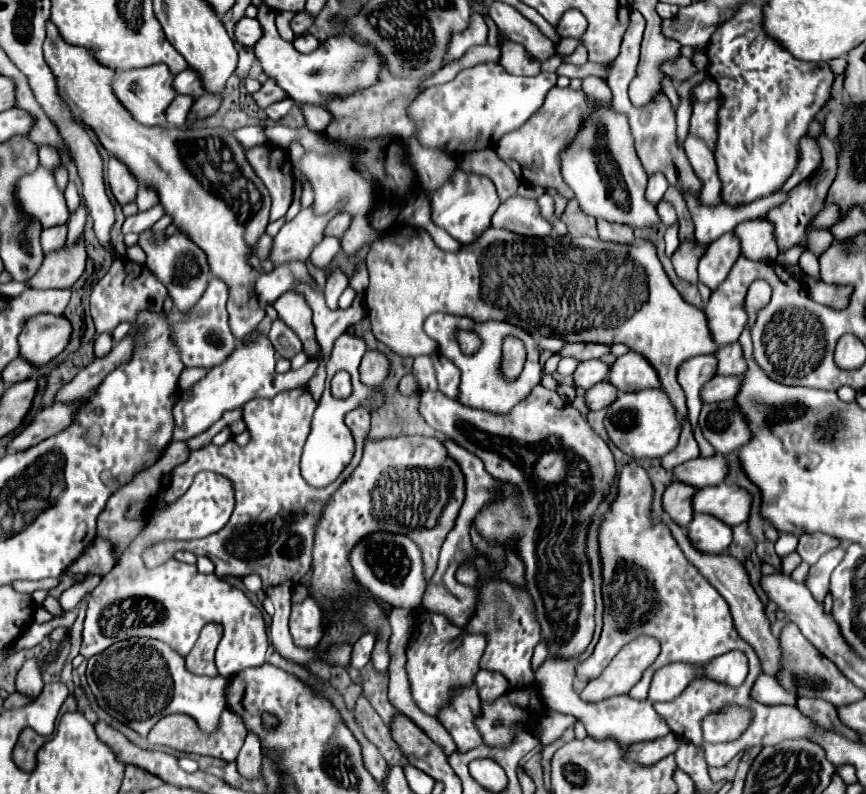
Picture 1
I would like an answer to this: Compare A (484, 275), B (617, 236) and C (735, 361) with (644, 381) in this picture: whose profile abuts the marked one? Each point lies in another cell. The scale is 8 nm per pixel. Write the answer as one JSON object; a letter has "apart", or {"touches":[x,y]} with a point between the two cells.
{"A":{"touches":[649,363]},"B":"apart","C":"apart"}

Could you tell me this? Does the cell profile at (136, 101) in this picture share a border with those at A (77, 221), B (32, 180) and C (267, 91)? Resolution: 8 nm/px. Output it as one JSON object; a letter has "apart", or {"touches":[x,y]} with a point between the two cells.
{"A":"apart","B":"apart","C":"apart"}

